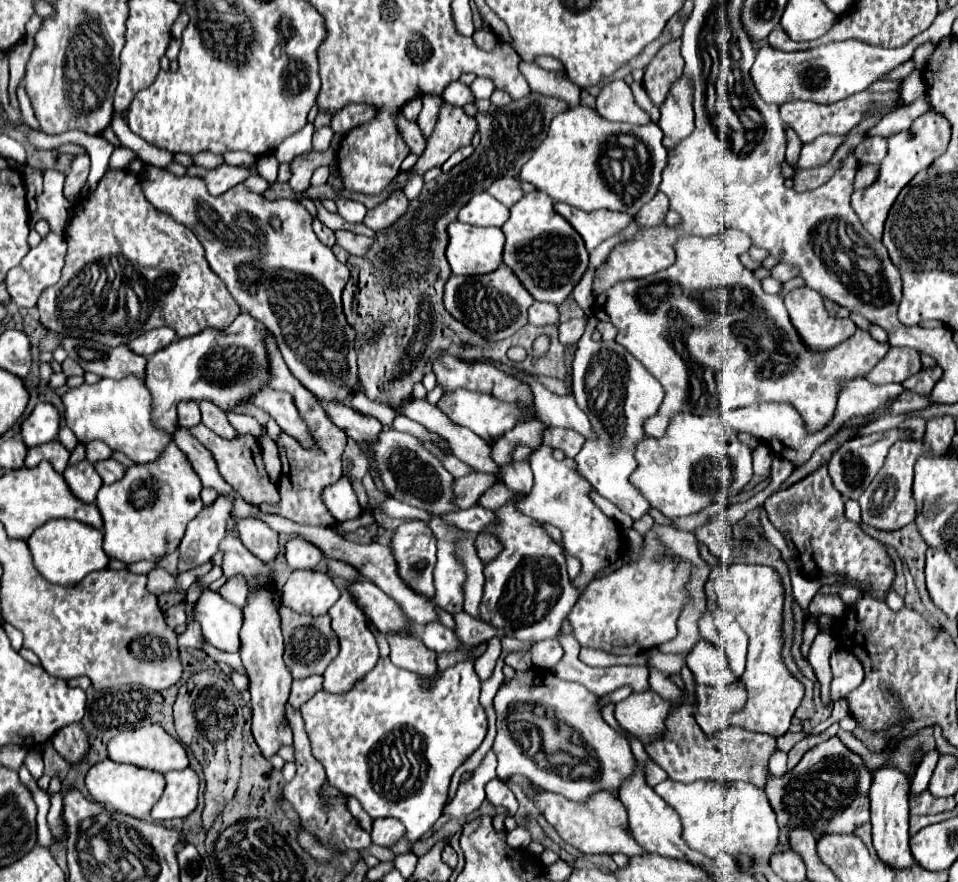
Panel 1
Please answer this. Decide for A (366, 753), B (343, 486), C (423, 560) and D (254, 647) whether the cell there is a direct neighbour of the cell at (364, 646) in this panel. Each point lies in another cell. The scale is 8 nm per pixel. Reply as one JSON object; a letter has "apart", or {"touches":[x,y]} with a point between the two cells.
{"A":{"touches":[356,682]},"B":"apart","C":"apart","D":"apart"}

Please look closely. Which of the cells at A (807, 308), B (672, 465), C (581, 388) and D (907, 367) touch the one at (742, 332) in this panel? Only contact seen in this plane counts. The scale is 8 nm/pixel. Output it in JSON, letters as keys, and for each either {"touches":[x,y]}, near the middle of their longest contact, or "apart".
{"A":{"touches":[800,338]},"B":{"touches":[671,419]},"C":{"touches":[652,375]},"D":{"touches":[880,360]}}

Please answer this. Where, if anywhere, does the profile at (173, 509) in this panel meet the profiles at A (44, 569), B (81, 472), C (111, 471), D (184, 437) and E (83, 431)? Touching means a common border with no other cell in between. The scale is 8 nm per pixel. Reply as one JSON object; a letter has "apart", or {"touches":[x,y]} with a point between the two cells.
{"A":{"touches":[102,546]},"B":{"touches":[97,493]},"C":{"touches":[118,480]},"D":{"touches":[189,461]},"E":{"touches":[155,459]}}

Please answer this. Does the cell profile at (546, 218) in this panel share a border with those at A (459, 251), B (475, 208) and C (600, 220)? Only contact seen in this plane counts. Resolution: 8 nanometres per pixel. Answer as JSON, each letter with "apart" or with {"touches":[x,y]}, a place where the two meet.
{"A":{"touches":[504,244]},"B":{"touches":[508,217]},"C":{"touches":[571,226]}}

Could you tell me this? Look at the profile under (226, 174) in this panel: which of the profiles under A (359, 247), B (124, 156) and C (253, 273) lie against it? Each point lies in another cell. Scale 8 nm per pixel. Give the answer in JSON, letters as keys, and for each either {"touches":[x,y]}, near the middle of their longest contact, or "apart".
{"A":"apart","B":"apart","C":{"touches":[207,187]}}

